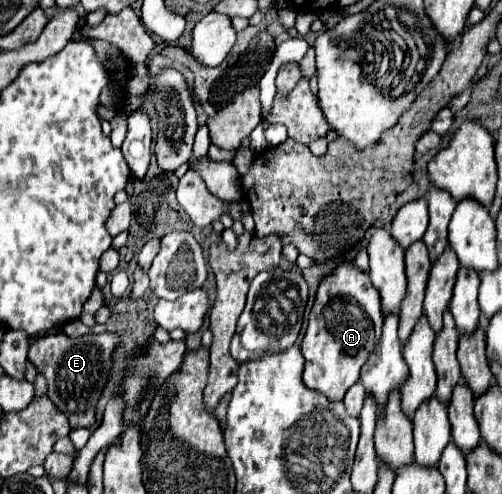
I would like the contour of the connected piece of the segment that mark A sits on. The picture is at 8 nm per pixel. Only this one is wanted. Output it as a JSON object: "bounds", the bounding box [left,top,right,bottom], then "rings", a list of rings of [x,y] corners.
{"bounds":[301,262,383,400],"rings":[[[351,262],[339,264],[325,276],[317,290],[317,300],[309,314],[309,326],[301,342],[305,356],[303,382],[323,392],[329,400],[343,400],[345,392],[359,380],[359,372],[375,350],[383,312],[379,308],[379,290],[371,284],[367,272]]]}

